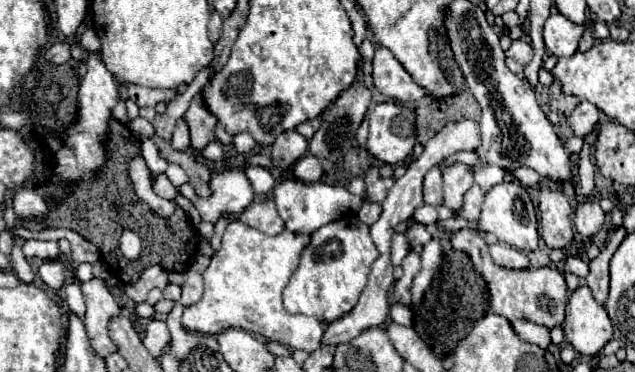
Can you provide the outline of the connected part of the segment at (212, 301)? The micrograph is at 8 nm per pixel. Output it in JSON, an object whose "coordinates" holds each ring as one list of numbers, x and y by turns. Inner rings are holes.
{"coordinates":[[238,220,230,222,226,226,226,232,222,236,222,248,212,256,210,266,204,270,204,296,200,302,184,308,182,326,184,330,196,330,200,334,218,334,226,328,242,328,246,332,262,334,268,340,276,340,292,350,304,350,312,354,322,344,324,326,308,316,292,316,282,308,282,290,292,278,292,274,298,268,300,254,308,246,310,236,304,234,292,234,288,230,280,232,278,236,266,236]]}

